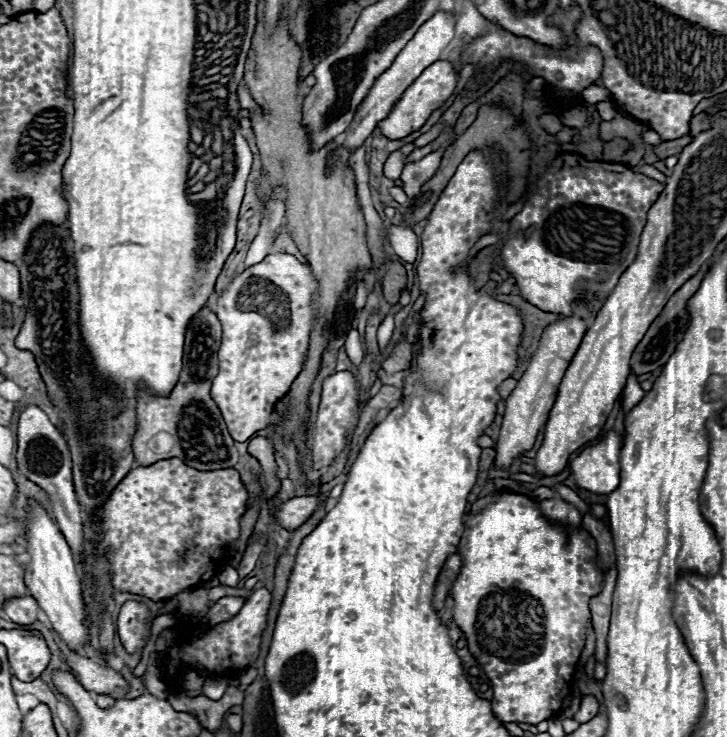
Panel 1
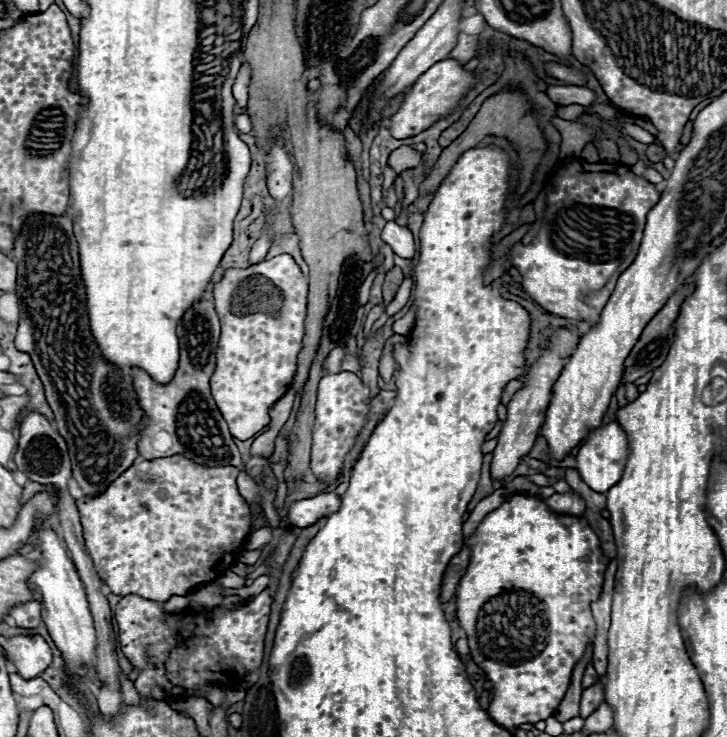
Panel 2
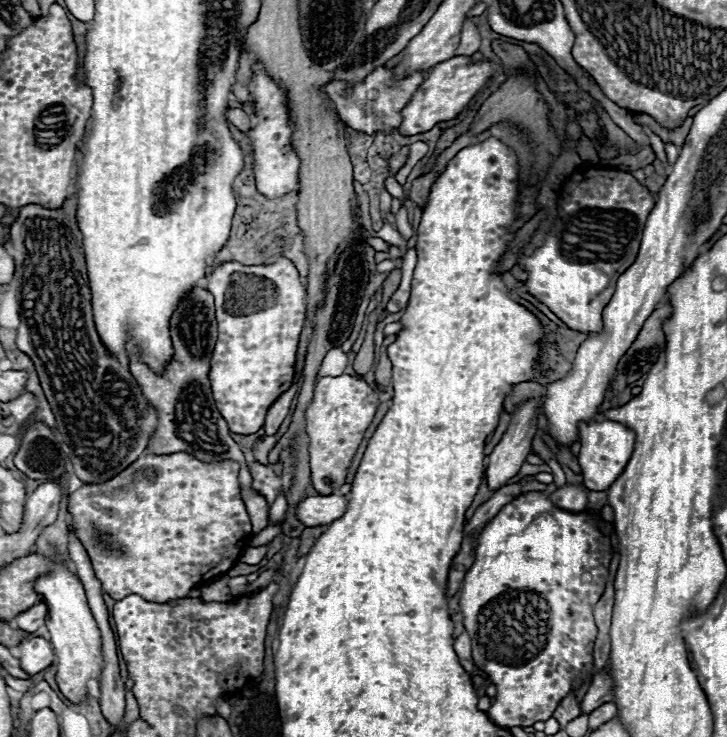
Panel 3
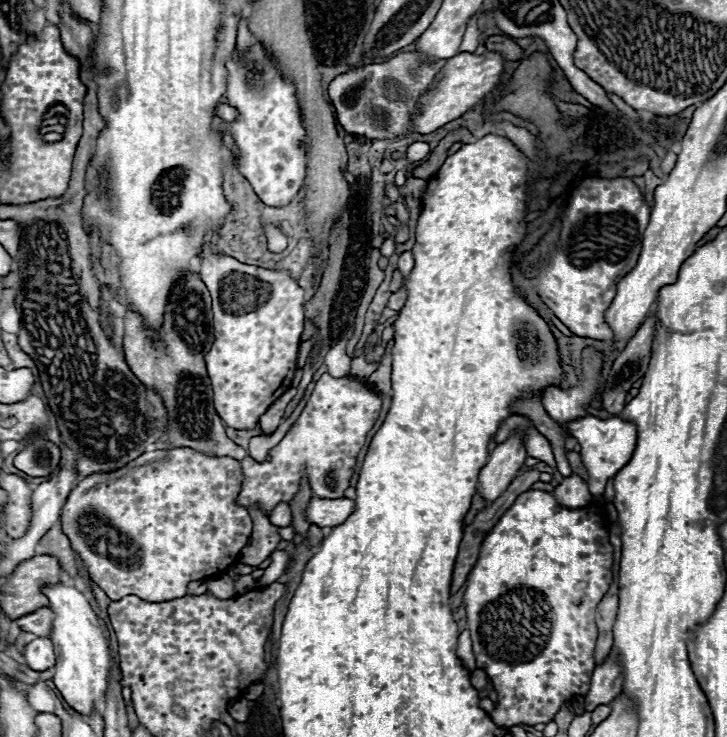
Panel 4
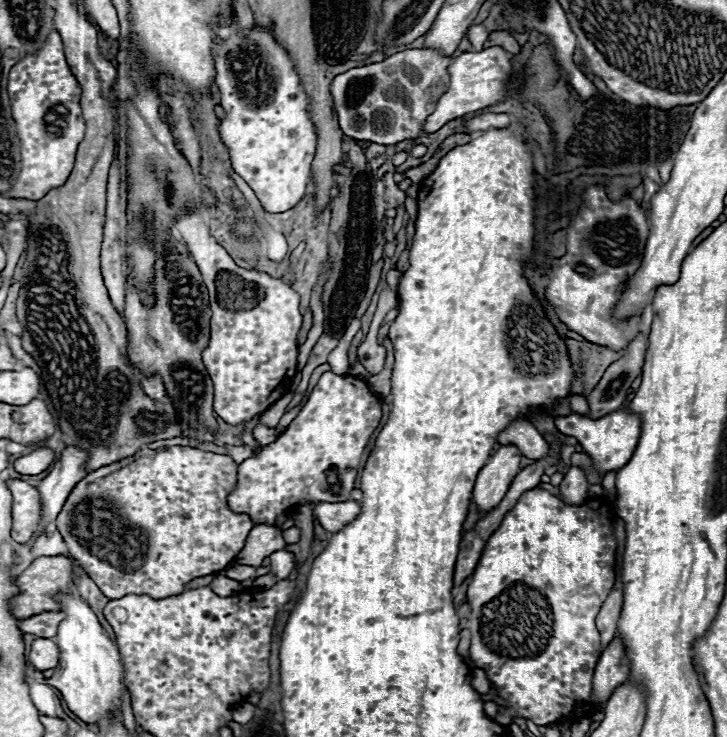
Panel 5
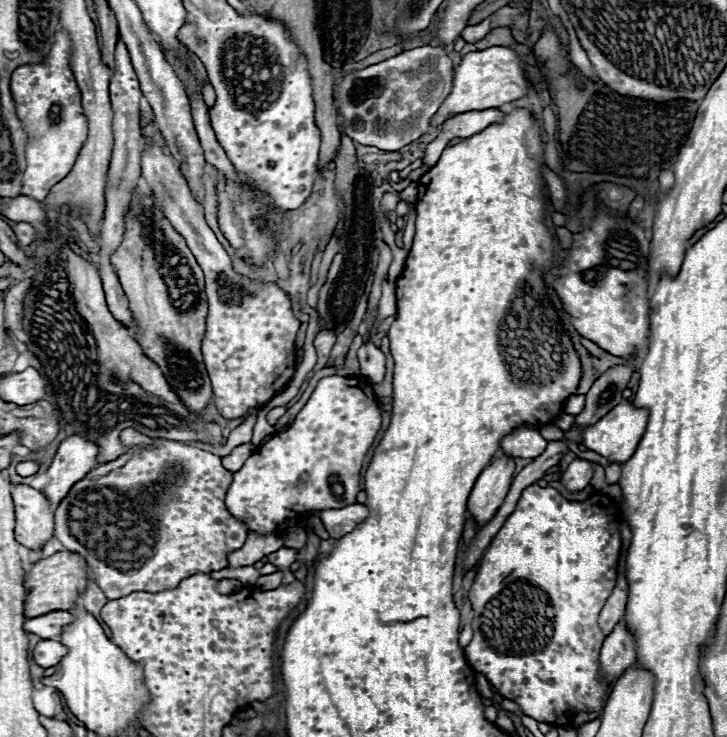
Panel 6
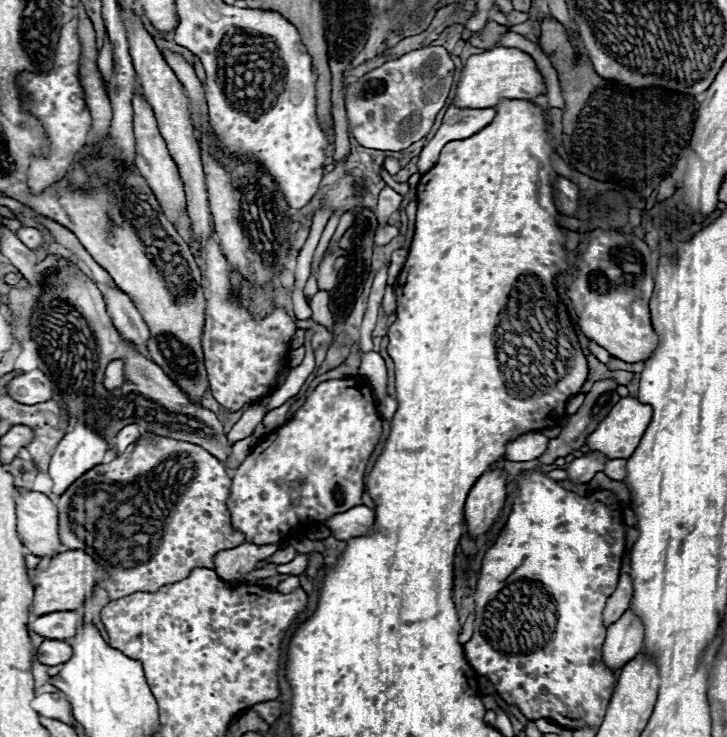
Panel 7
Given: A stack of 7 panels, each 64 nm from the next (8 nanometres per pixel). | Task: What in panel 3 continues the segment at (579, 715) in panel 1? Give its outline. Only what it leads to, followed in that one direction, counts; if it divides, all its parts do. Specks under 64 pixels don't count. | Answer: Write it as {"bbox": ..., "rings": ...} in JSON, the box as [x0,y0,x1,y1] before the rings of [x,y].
{"bbox":[582,668,612,714],"rings":[[[606,668],[594,674],[594,680],[582,700],[582,714],[590,714],[600,704],[606,704],[610,700],[612,700],[612,678],[608,676],[608,668]]]}

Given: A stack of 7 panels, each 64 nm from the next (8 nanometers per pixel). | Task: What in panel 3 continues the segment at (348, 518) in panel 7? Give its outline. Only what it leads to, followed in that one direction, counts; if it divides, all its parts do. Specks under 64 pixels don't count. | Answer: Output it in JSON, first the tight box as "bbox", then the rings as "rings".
{"bbox":[296,496,348,526],"rings":[[[310,496],[304,498],[298,508],[296,508],[296,518],[304,524],[304,526],[312,526],[312,524],[330,524],[332,520],[336,520],[336,516],[344,514],[348,500],[346,496]]]}

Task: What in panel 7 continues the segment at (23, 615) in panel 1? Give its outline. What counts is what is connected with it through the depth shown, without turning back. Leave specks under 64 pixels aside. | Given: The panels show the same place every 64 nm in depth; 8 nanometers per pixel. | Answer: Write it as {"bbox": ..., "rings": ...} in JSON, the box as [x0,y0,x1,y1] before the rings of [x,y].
{"bbox":[28,610,80,640],"rings":[[[74,610],[50,612],[50,614],[42,614],[36,620],[32,620],[28,624],[28,630],[34,630],[36,634],[44,638],[52,636],[52,640],[66,640],[68,636],[76,634],[78,622],[80,622],[80,614]]]}

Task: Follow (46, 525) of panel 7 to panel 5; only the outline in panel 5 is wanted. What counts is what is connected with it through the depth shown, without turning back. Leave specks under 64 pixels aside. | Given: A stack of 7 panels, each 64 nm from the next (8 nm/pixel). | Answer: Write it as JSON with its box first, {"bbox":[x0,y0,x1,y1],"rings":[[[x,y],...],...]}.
{"bbox":[6,478,40,542],"rings":[[[8,478],[6,486],[10,488],[14,502],[12,502],[12,538],[16,542],[28,542],[34,534],[36,524],[40,520],[40,498],[34,486],[24,480]]]}

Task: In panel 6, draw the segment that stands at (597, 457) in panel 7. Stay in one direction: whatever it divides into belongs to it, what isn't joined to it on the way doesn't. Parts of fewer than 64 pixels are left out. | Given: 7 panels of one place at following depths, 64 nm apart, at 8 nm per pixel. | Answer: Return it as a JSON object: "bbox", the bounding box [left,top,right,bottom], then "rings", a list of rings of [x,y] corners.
{"bbox":[562,460,592,492],"rings":[[[574,460],[562,476],[562,484],[568,492],[582,492],[592,478],[592,464],[588,460]]]}

